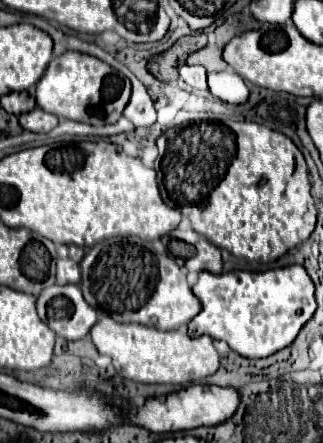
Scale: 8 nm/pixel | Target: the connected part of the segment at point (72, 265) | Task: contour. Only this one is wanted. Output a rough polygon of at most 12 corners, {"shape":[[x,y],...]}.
{"shape":[[58,246],[58,284],[80,284],[80,246]]}

